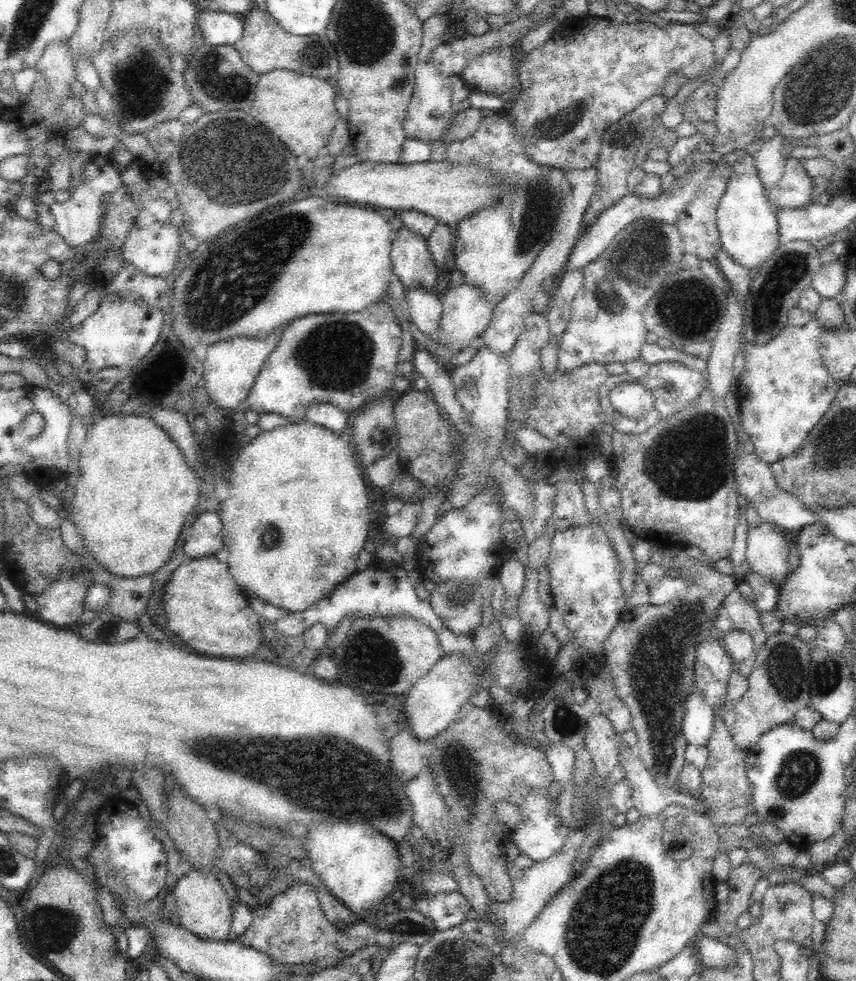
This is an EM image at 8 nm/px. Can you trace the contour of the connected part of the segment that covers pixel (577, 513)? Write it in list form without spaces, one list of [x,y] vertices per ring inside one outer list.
[[[565,479],[556,483],[554,487],[558,487],[553,510],[554,518],[572,520],[573,526],[586,526],[586,524],[593,522],[593,518],[585,507],[580,481]]]

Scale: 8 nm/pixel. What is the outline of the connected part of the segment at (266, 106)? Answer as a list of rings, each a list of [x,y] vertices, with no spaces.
[[[274,69],[260,75],[258,92],[248,113],[270,132],[274,132],[292,154],[308,156],[308,160],[314,161],[319,151],[328,144],[339,118],[334,107],[337,95],[331,80],[303,75],[293,70]]]

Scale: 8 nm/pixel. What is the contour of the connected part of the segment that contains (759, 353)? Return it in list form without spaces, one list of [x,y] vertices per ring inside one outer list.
[[[814,314],[807,323],[800,326],[786,325],[766,344],[744,344],[742,351],[746,365],[739,374],[737,385],[740,390],[741,425],[754,445],[755,455],[762,461],[772,464],[785,456],[794,454],[801,447],[813,426],[826,414],[840,385],[840,381],[828,371],[821,356],[821,338],[825,328]]]

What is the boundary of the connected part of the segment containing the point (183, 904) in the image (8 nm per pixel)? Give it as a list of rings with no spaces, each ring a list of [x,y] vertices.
[[[191,868],[169,891],[176,899],[175,911],[180,916],[180,925],[198,938],[228,941],[233,922],[234,902],[226,894],[218,877],[219,873],[215,870]]]

